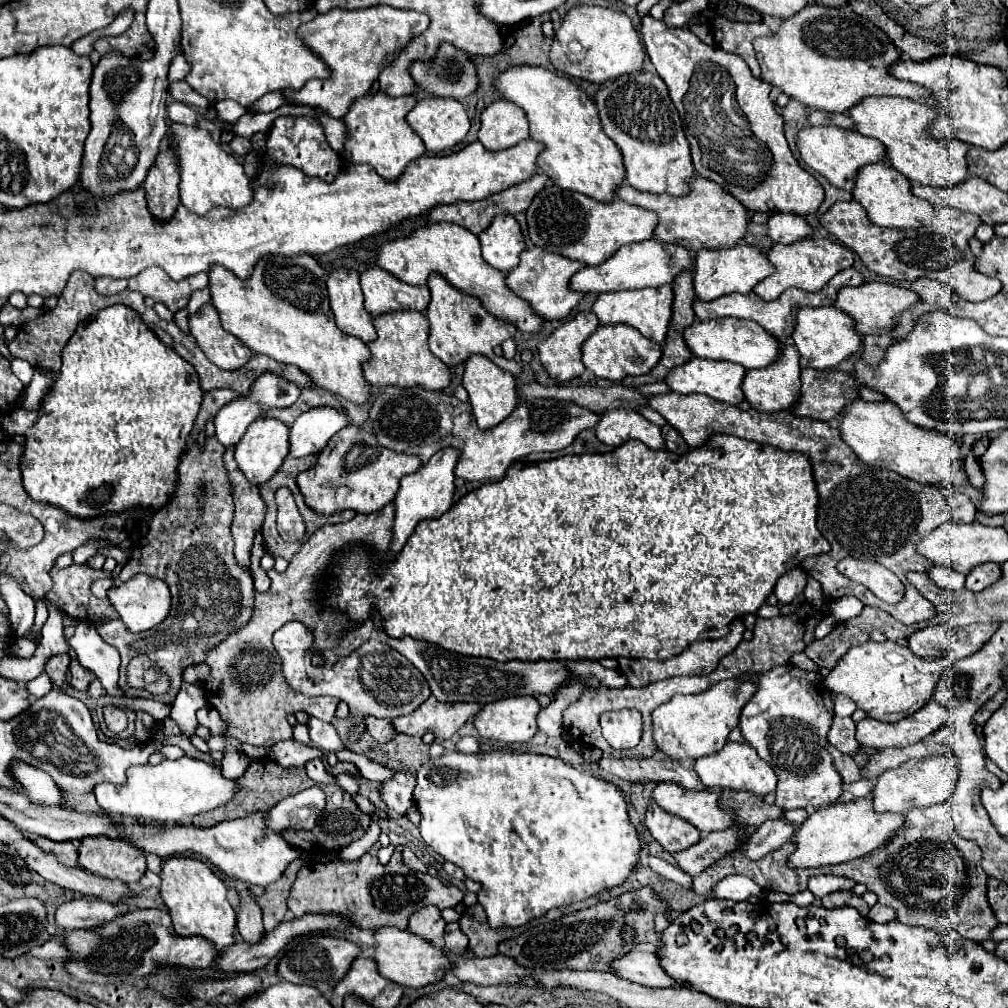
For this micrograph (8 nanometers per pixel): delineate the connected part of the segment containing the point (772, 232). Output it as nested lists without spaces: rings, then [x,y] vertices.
[[[773,213],[767,219],[765,227],[767,227],[767,235],[777,243],[793,243],[797,239],[811,235],[809,223],[803,217],[789,213]]]

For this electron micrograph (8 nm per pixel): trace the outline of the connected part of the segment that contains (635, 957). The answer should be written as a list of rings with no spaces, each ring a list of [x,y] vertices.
[[[649,931],[643,943],[635,945],[627,955],[621,955],[619,959],[611,961],[611,971],[621,979],[645,987],[673,987],[675,981],[669,975],[665,975],[665,971],[659,967],[659,959],[655,957],[657,947],[659,947],[659,933]]]

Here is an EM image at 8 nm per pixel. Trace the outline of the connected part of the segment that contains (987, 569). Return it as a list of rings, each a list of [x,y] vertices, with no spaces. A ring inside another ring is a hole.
[[[983,563],[967,575],[965,587],[969,591],[983,591],[991,583],[995,583],[999,577],[1001,577],[1001,567],[997,563]]]

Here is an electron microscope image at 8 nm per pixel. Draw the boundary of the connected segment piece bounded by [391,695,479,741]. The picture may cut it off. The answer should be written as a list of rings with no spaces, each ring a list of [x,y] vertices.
[[[433,695],[411,715],[391,719],[397,733],[423,735],[431,731],[437,741],[449,739],[459,727],[479,711],[479,703],[441,703]]]

